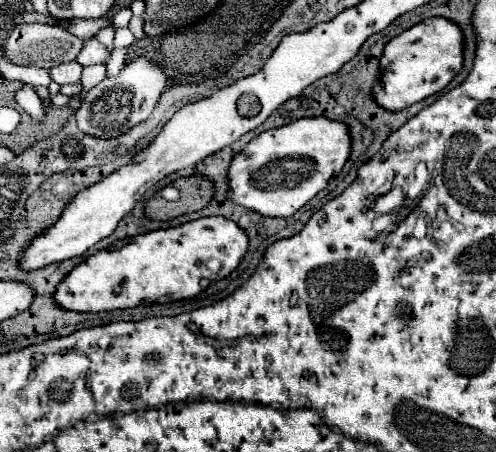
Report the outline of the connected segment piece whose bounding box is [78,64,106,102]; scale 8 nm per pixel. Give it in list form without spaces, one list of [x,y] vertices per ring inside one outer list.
[[[96,64],[96,66],[88,66],[84,68],[82,72],[82,92],[80,92],[80,98],[78,102],[84,102],[84,96],[88,94],[88,90],[92,90],[96,84],[100,84],[106,76],[106,66],[104,64]]]

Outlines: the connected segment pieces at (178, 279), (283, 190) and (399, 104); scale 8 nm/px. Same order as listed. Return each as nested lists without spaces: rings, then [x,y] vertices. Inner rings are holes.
[[[224,216],[198,218],[174,228],[124,238],[78,264],[58,286],[56,302],[68,310],[104,312],[134,308],[140,302],[168,304],[186,300],[202,292],[206,282],[210,284],[234,272],[246,256],[248,246],[248,234]],[[210,260],[220,262],[218,274],[208,268]]]
[[[326,116],[300,118],[280,128],[266,130],[234,158],[230,176],[230,198],[262,216],[288,218],[336,176],[352,152],[350,126]]]
[[[440,16],[428,18],[420,24],[404,30],[396,38],[392,38],[384,48],[384,54],[380,58],[380,66],[382,66],[382,80],[374,88],[374,100],[382,108],[388,108],[388,110],[408,108],[414,102],[420,102],[420,100],[440,92],[460,72],[460,68],[464,66],[464,32],[450,18],[440,18]]]

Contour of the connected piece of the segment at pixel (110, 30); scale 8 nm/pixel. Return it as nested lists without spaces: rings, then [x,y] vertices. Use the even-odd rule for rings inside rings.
[[[108,24],[106,28],[102,28],[102,30],[98,30],[96,34],[94,34],[94,38],[98,40],[98,42],[102,42],[102,44],[106,44],[108,48],[112,48],[112,38],[114,38],[114,26],[112,24]]]

